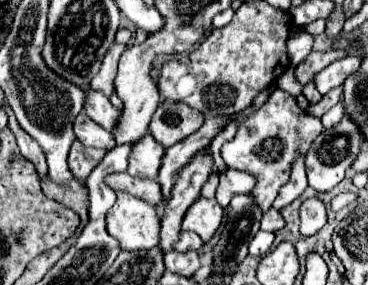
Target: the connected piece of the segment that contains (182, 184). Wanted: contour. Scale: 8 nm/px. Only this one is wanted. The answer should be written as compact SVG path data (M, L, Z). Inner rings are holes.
M208 150L198 152L180 172L168 202L162 206L162 230L160 230L160 250L166 254L174 248L180 238L180 222L186 210L198 200L204 182L210 176L212 158Z

